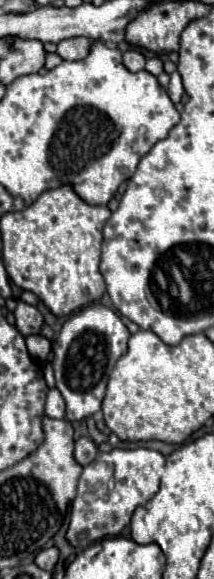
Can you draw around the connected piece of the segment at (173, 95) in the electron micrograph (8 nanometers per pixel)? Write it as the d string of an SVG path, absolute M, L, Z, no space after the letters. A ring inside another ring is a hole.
M175 71L170 75L170 82L166 91L173 103L177 104L181 101L181 97L184 95L185 90L178 71Z

